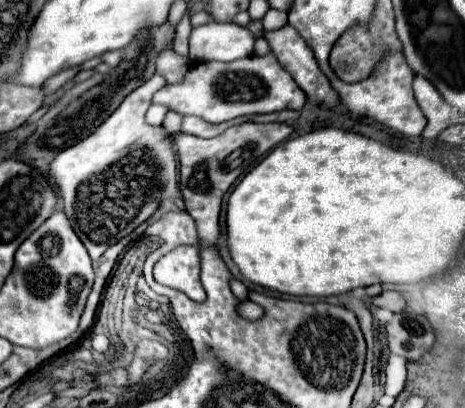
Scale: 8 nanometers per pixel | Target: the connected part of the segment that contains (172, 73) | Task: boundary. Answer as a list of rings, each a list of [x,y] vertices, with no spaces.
[[[172,47],[164,49],[158,59],[156,59],[156,67],[158,67],[158,73],[162,73],[166,77],[168,83],[178,83],[182,81],[184,73],[188,71],[190,67],[190,59],[184,59],[180,55],[176,55],[172,51]]]

